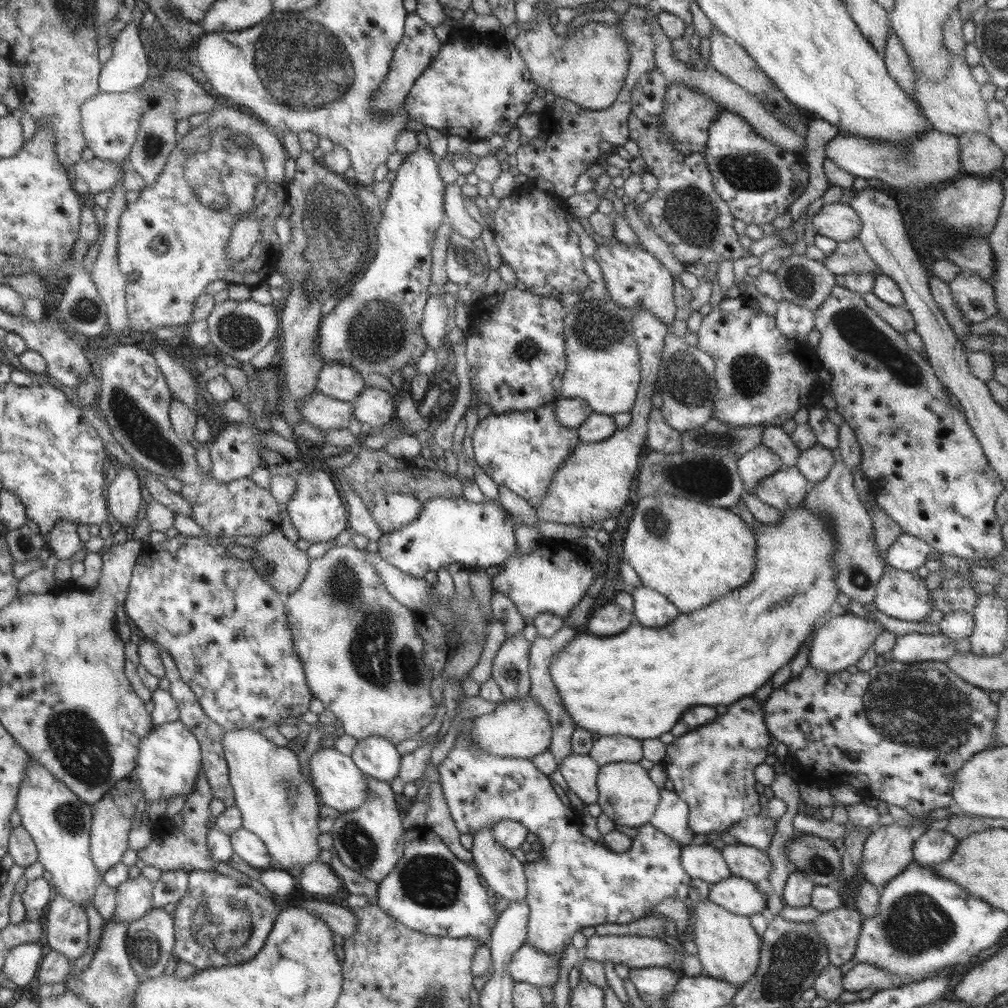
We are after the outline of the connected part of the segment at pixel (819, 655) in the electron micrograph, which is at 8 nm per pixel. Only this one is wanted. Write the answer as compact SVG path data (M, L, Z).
M852 613L826 618L819 623L812 634L809 664L828 674L844 671L848 666L854 666L867 653L884 630L884 625L880 621Z

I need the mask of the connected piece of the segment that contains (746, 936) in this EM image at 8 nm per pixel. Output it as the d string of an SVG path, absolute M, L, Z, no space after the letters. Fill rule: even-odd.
M710 900L695 904L691 916L695 918L693 934L702 962L702 975L721 979L742 989L758 969L761 956L761 938L752 927L750 917L734 914Z

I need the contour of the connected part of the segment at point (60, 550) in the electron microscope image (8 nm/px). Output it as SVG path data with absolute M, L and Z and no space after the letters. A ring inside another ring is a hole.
M66 520L56 522L56 526L54 526L54 529L46 537L48 538L46 546L59 559L70 558L82 548L86 548L79 538L77 526L74 522L66 522Z

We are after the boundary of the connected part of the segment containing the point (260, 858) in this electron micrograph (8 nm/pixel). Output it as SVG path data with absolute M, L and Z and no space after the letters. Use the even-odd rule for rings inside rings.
M242 827L229 835L233 852L238 854L242 861L258 870L271 868L272 859L270 853L264 842L256 834Z

